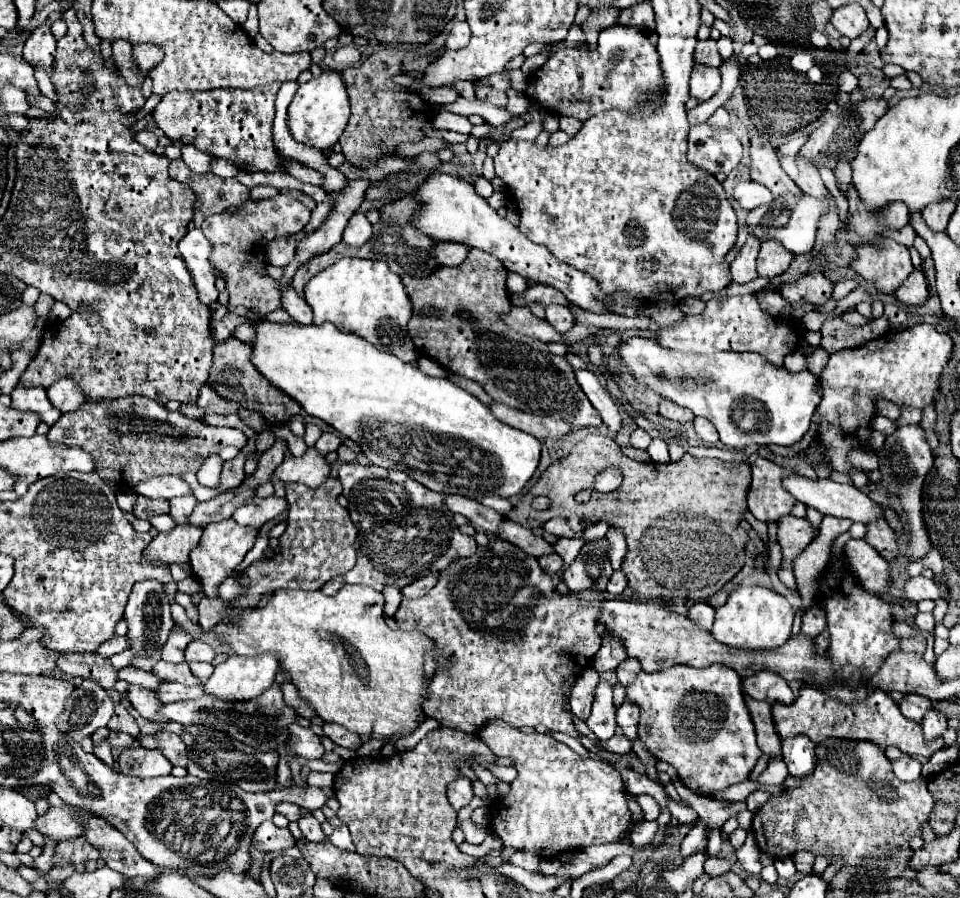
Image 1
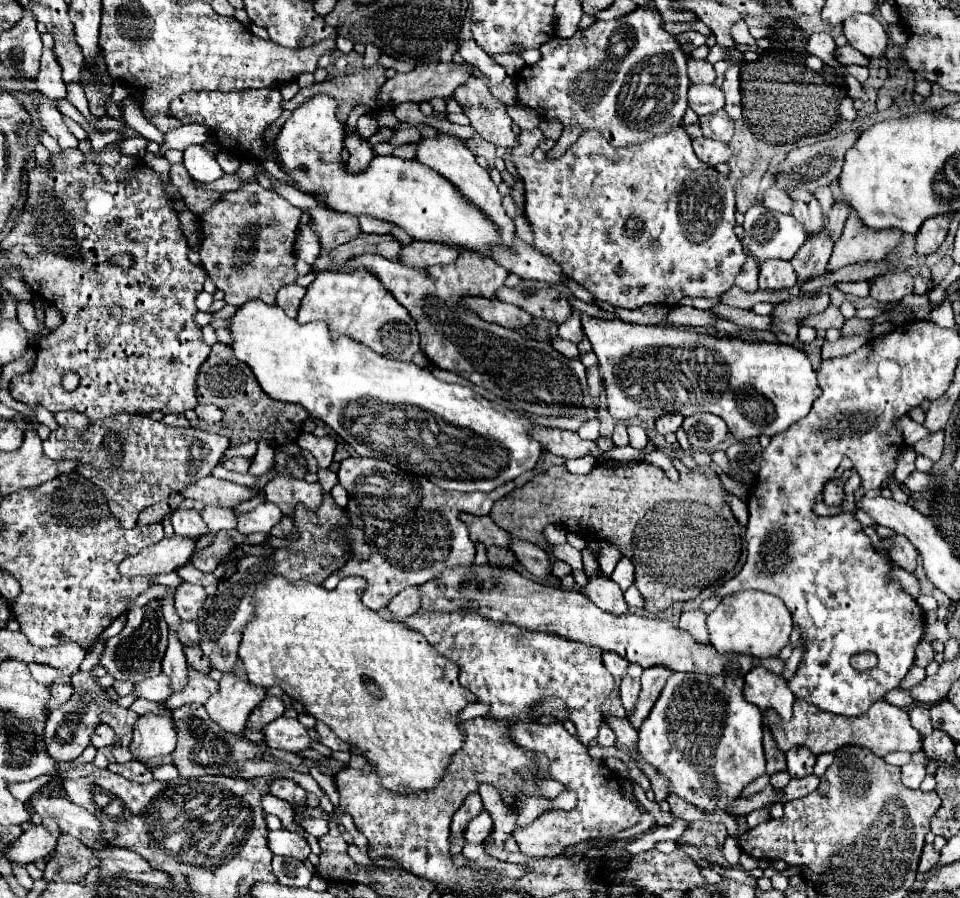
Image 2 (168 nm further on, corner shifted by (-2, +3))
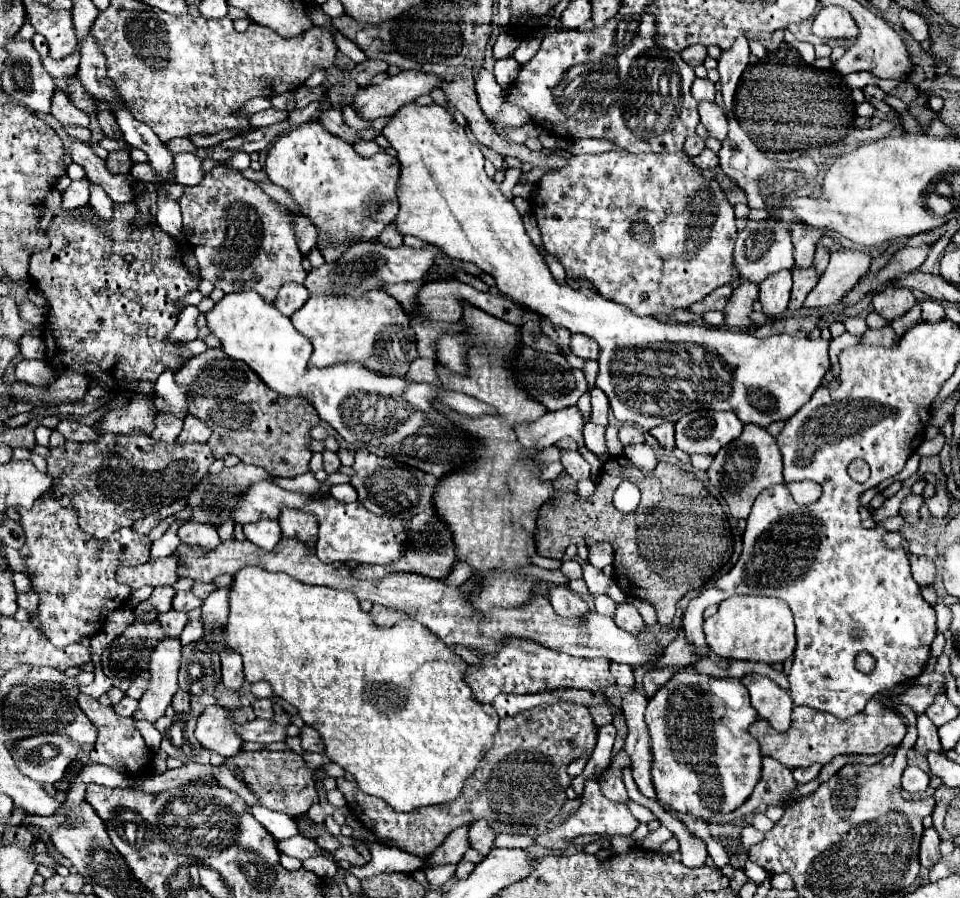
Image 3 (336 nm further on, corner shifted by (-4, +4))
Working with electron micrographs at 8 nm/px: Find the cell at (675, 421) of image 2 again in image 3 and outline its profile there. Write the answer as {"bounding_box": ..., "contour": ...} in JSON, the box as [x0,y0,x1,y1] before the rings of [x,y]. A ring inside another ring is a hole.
{"bounding_box":[650,423,674,451],"contour":[[[662,423],[660,427],[654,427],[650,435],[660,443],[660,447],[674,451],[674,425],[672,423]]]}

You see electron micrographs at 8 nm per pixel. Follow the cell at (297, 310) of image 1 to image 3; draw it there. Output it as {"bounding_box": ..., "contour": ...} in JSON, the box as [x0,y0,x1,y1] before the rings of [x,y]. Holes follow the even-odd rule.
{"bounding_box":[274,283,310,317],"contour":[[[288,283],[280,289],[274,305],[278,307],[278,311],[282,311],[286,317],[290,317],[294,311],[298,311],[308,301],[308,297],[310,297],[310,293],[304,285]]]}

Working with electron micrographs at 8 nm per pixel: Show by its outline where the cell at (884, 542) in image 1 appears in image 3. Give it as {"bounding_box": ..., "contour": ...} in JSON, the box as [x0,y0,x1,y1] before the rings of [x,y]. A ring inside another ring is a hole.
{"bounding_box":[908,555,936,587],"contour":[[[908,555],[908,557],[910,557],[912,575],[914,575],[916,583],[922,587],[930,587],[934,583],[934,577],[936,577],[934,561],[926,559],[926,557],[918,557],[918,555]]]}

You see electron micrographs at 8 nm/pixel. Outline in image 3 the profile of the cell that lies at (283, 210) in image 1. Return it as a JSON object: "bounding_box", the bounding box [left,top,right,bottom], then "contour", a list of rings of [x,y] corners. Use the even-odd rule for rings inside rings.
{"bounding_box":[178,165,306,303],"contour":[[[230,165],[214,167],[198,185],[184,189],[178,205],[182,209],[188,243],[192,245],[196,261],[200,265],[200,277],[212,281],[214,287],[220,287],[224,293],[254,289],[262,295],[264,301],[274,303],[282,285],[304,283],[306,271],[302,267],[302,255],[294,241],[290,213],[282,205],[272,201],[256,183],[244,179],[240,171],[232,169]]]}

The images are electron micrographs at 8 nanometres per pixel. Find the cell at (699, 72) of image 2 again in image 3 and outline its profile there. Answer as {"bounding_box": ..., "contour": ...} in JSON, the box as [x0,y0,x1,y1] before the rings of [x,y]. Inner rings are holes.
{"bounding_box":[692,79,714,101],"contour":[[[696,79],[692,85],[692,95],[696,101],[714,101],[714,83],[710,79]]]}

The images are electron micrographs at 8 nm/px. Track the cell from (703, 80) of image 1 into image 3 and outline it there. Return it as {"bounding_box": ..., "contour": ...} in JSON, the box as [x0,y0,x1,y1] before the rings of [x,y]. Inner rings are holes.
{"bounding_box":[698,103,728,143],"contour":[[[698,103],[698,111],[700,111],[700,121],[706,127],[708,135],[724,143],[728,135],[728,121],[722,109],[716,103]]]}

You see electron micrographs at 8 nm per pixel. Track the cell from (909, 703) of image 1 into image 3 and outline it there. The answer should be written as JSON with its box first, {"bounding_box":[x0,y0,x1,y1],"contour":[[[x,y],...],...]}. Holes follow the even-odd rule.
{"bounding_box":[914,715,944,757],"contour":[[[926,715],[918,717],[918,741],[914,745],[914,751],[918,755],[924,755],[924,757],[930,751],[944,753],[940,739],[938,739],[938,733],[936,733],[936,727],[934,727],[934,723],[930,723],[930,719]]]}

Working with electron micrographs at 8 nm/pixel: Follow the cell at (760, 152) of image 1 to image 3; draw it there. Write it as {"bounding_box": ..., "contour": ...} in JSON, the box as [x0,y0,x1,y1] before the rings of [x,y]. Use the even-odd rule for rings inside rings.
{"bounding_box":[792,225,824,269],"contour":[[[792,225],[792,243],[794,243],[794,267],[806,269],[812,265],[814,251],[818,239],[824,235],[822,229],[814,229],[810,225]]]}

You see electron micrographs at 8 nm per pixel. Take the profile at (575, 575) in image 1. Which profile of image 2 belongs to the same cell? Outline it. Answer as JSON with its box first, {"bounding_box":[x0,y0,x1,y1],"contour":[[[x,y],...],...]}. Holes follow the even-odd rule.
{"bounding_box":[580,574,628,614],"contour":[[[600,574],[598,578],[588,578],[588,584],[580,588],[596,606],[600,606],[606,612],[612,614],[624,614],[628,612],[628,604],[624,602],[620,586],[606,574]]]}

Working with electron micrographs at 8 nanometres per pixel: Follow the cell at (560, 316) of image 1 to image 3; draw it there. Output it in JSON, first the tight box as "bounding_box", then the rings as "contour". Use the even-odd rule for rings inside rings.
{"bounding_box":[570,335,598,361],"contour":[[[572,335],[572,341],[570,341],[570,347],[572,347],[572,353],[582,357],[584,361],[598,361],[598,343],[594,343],[594,339],[586,337],[586,335]]]}

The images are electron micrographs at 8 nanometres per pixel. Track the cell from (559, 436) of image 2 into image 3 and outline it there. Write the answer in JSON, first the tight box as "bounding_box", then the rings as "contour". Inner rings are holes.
{"bounding_box":[562,451,590,483],"contour":[[[562,451],[562,465],[568,475],[578,483],[580,479],[590,479],[590,463],[578,451]]]}

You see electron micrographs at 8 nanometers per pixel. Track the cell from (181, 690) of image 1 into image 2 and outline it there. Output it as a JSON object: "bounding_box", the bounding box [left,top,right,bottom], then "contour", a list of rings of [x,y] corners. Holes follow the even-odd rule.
{"bounding_box":[134,674,172,702],"contour":[[[158,674],[154,678],[148,678],[140,684],[136,684],[134,696],[146,698],[146,700],[152,700],[152,702],[166,702],[172,696],[172,686],[170,686],[168,676]]]}

